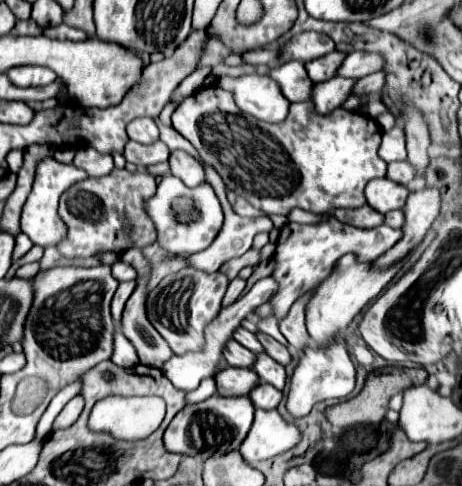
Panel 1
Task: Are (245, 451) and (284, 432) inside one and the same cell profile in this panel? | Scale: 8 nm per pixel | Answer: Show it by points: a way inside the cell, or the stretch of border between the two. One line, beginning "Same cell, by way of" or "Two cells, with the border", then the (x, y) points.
Same cell, by way of (265, 436)

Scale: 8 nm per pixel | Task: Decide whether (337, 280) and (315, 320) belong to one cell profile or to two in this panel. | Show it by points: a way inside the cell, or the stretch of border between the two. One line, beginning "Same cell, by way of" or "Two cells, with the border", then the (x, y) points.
Same cell, by way of (320, 323)

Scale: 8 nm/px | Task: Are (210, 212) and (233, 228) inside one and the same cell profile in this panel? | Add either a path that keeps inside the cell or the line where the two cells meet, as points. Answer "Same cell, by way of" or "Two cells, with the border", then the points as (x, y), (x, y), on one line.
Two cells, with the border (188, 255), (199, 253), (213, 243), (213, 240), (218, 236), (220, 229), (223, 227), (225, 219), (223, 210)

